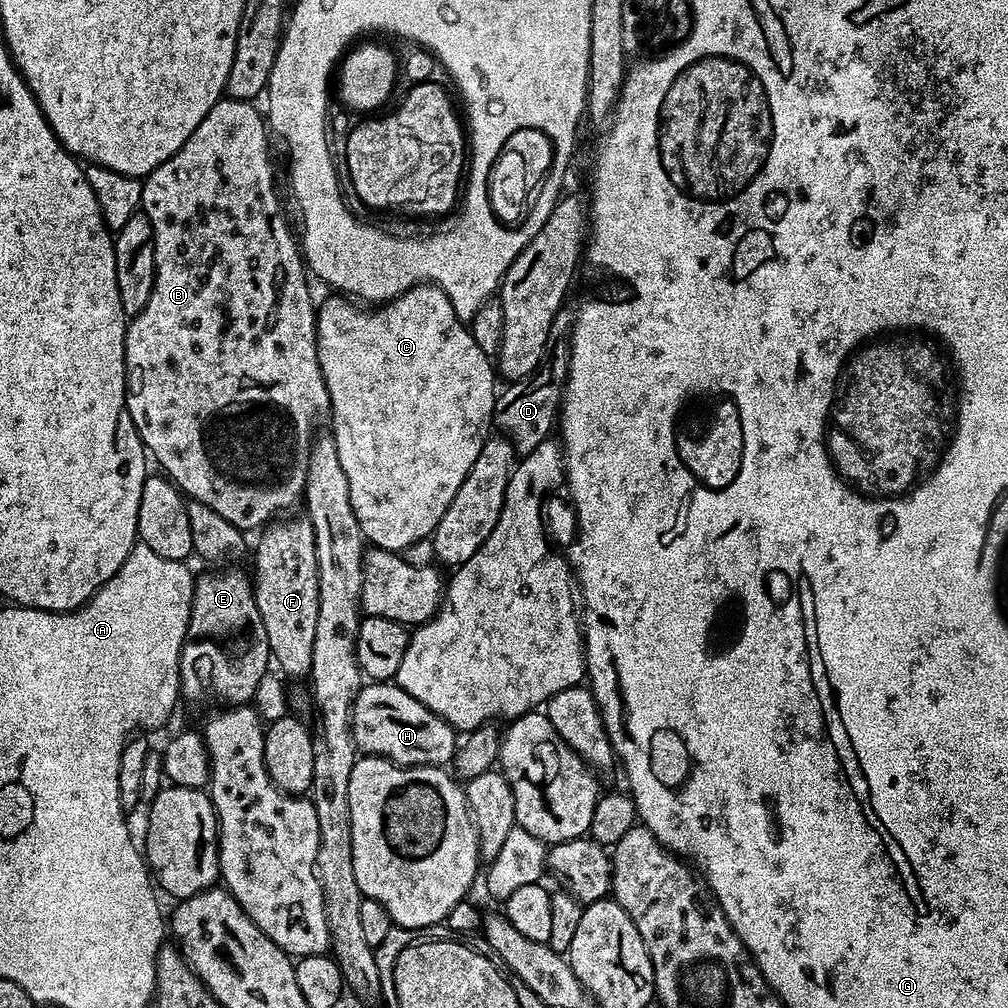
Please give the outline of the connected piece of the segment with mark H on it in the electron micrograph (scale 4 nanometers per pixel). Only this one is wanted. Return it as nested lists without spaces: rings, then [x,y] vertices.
[[[368,682],[356,695],[352,707],[352,740],[361,753],[385,756],[394,764],[434,764],[448,766],[453,763],[458,747],[458,733],[441,716],[434,714],[418,698],[406,694],[395,682]]]

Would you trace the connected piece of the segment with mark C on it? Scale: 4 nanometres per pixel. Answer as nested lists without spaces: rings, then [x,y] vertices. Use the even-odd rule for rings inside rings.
[[[418,284],[396,300],[387,301],[375,310],[368,311],[372,313],[363,310],[368,311],[359,303],[340,294],[332,294],[324,305],[322,303],[319,305],[316,317],[318,362],[328,391],[328,406],[330,417],[332,416],[330,431],[338,446],[338,458],[342,462],[346,482],[350,482],[350,506],[354,506],[354,518],[358,518],[358,526],[369,545],[399,553],[406,546],[431,537],[438,522],[442,522],[442,514],[446,514],[446,506],[454,502],[454,494],[458,494],[458,486],[466,482],[470,474],[470,466],[474,466],[474,458],[478,458],[494,424],[498,372],[489,356],[482,354],[481,348],[475,344],[469,325],[460,320],[458,314],[454,314],[454,306],[450,298],[446,298],[444,291],[437,288],[435,284]]]

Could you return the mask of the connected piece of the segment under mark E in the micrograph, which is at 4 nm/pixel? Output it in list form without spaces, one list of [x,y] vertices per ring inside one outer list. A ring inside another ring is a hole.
[[[228,566],[223,570],[208,570],[205,576],[195,577],[196,589],[190,610],[188,636],[195,640],[212,640],[216,644],[227,645],[229,642],[243,639],[251,646],[256,644],[256,636],[266,636],[262,618],[258,614],[253,581],[244,572]]]

